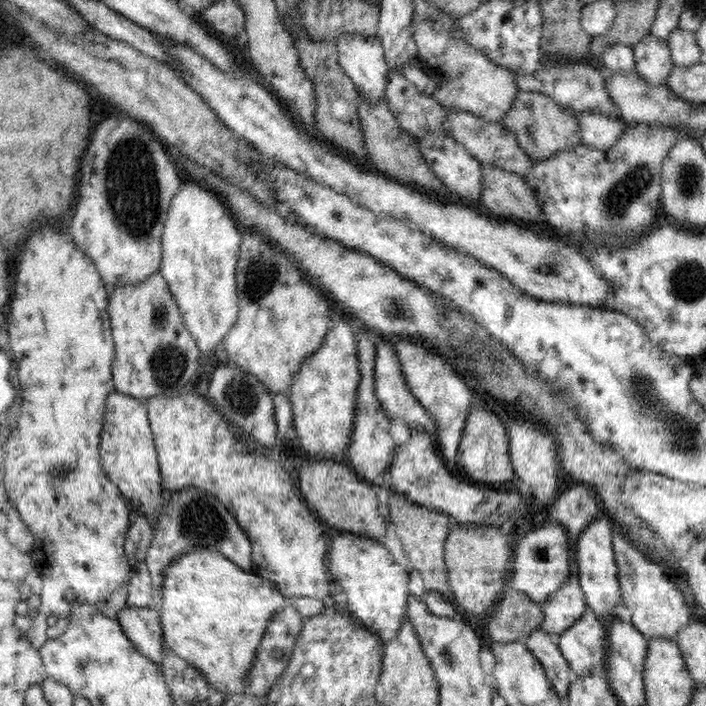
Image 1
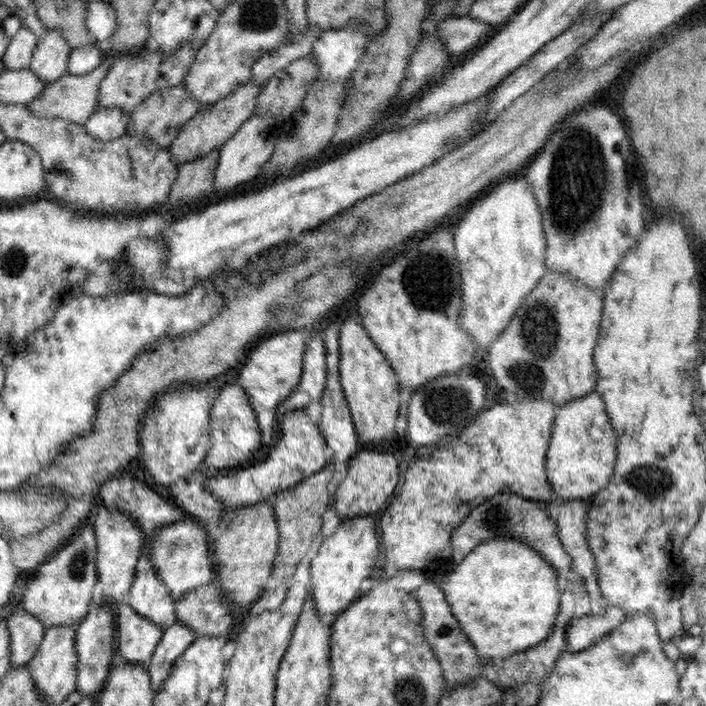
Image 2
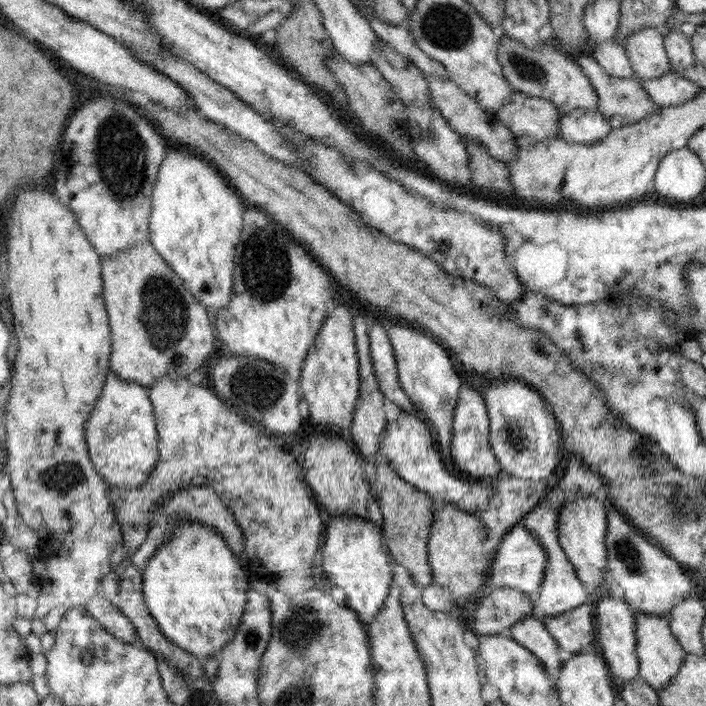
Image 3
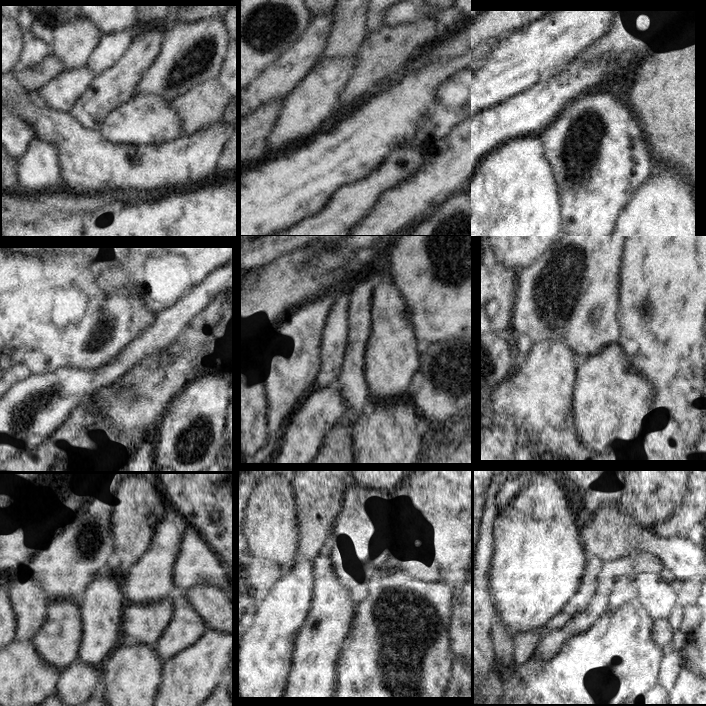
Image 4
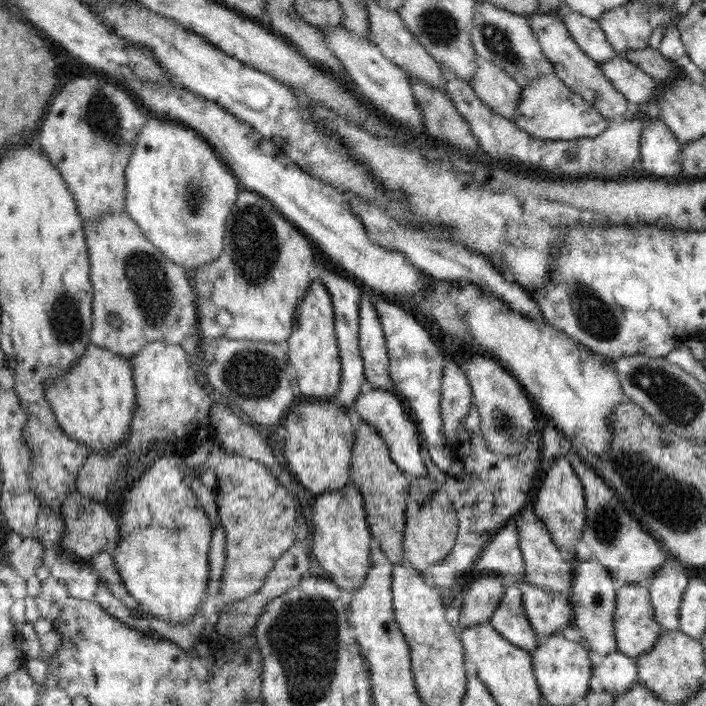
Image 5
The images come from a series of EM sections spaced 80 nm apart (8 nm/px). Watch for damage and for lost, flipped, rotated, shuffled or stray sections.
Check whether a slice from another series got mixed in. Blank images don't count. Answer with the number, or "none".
none

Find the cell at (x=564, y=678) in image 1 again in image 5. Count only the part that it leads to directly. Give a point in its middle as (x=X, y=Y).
(x=508, y=619)

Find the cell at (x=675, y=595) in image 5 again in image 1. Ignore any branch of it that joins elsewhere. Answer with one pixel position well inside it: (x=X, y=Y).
(x=695, y=641)

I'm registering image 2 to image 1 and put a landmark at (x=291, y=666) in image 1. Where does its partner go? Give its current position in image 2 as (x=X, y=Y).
(x=414, y=643)

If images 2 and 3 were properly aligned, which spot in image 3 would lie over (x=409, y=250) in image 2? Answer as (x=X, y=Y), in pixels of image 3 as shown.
(x=285, y=242)

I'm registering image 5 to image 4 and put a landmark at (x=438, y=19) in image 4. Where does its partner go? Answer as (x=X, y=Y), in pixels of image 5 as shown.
(x=272, y=19)

